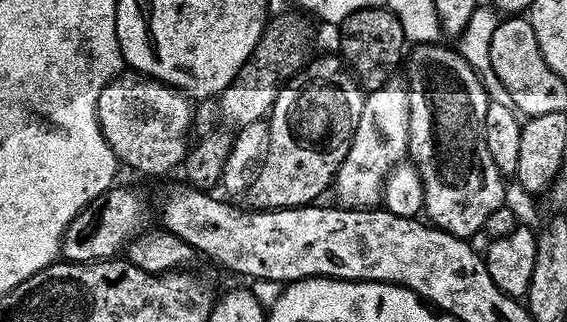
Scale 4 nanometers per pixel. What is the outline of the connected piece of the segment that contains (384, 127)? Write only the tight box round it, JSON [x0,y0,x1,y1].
[334,79,410,209]

